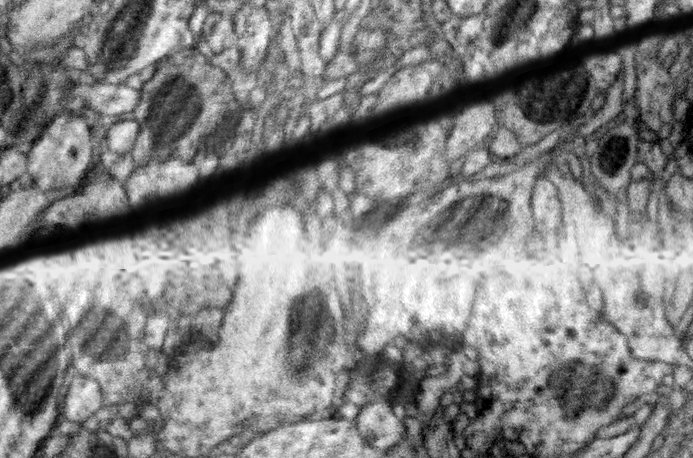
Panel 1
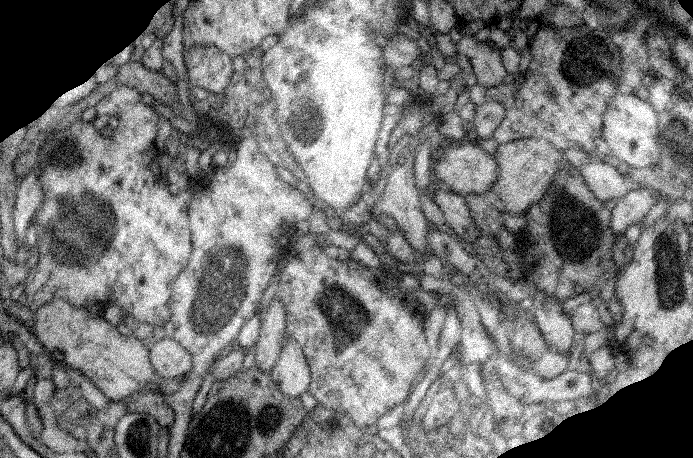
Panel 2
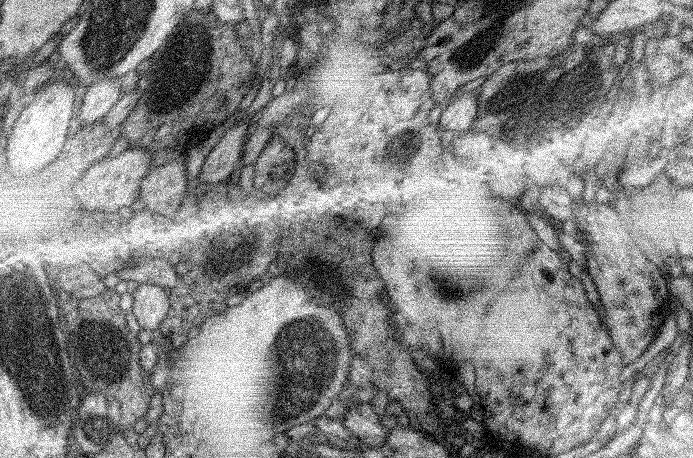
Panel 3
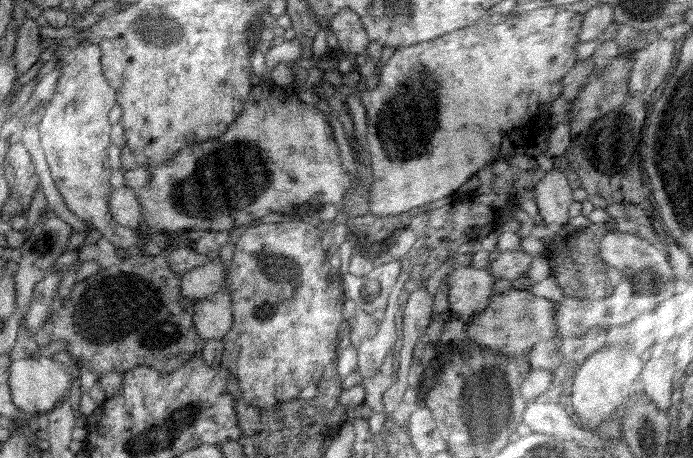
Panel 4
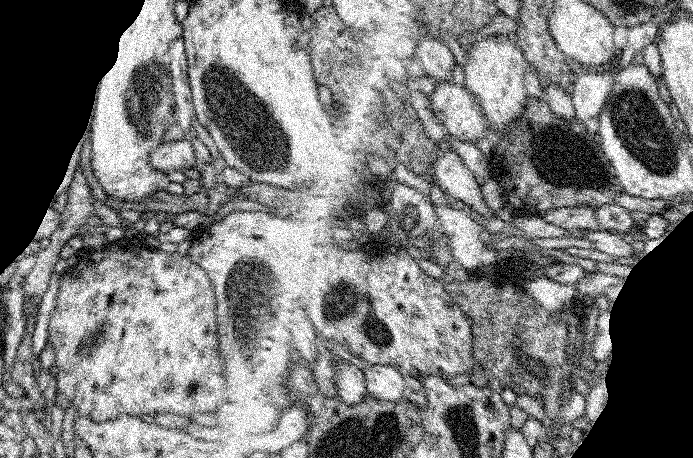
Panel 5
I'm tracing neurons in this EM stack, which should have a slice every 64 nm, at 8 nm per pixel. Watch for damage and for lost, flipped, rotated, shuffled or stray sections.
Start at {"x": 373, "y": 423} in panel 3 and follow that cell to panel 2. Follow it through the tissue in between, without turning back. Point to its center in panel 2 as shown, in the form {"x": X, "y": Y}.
{"x": 205, "y": 67}

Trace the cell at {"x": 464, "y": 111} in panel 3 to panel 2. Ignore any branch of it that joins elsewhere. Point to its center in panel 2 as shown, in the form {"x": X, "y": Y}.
{"x": 289, "y": 374}

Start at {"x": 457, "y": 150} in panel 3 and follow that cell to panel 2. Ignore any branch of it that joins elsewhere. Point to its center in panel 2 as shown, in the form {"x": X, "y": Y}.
{"x": 265, "y": 351}

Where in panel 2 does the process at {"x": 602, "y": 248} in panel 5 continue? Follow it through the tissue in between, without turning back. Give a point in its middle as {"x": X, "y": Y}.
{"x": 556, "y": 326}

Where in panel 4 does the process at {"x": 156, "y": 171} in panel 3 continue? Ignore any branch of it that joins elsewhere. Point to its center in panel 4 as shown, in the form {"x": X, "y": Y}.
{"x": 468, "y": 284}

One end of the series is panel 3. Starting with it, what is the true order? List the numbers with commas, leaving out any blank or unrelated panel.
3, 5, 4, 1, 2

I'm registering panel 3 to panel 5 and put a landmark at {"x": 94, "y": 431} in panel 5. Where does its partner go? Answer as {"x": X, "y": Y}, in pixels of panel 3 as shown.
{"x": 637, "y": 345}

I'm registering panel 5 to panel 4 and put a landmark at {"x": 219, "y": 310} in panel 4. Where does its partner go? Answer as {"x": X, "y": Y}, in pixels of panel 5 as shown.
{"x": 373, "y": 372}

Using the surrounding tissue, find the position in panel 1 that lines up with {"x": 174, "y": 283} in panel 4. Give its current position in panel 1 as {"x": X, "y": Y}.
{"x": 503, "y": 111}

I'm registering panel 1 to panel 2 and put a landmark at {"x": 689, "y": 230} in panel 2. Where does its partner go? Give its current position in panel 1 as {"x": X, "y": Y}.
{"x": 90, "y": 45}

